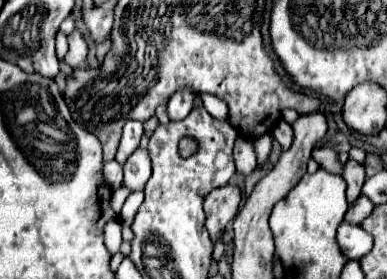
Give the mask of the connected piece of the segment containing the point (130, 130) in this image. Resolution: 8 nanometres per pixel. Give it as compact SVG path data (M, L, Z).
M128 121L124 125L120 147L118 147L118 153L116 153L116 161L118 163L126 163L126 159L136 151L136 147L140 145L142 133L144 131L142 131L142 123L140 121Z

